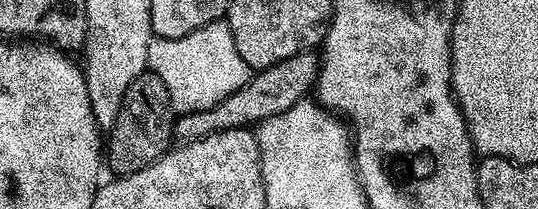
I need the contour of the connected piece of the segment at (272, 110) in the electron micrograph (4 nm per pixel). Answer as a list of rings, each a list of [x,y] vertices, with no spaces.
[[[315,50],[299,51],[294,57],[286,57],[286,61],[278,61],[266,69],[255,72],[248,82],[230,97],[200,112],[177,114],[174,119],[174,135],[180,143],[193,143],[215,131],[238,129],[249,125],[258,125],[263,119],[278,117],[278,113],[286,113],[294,104],[301,102],[304,95],[316,86],[320,77],[321,56]]]

